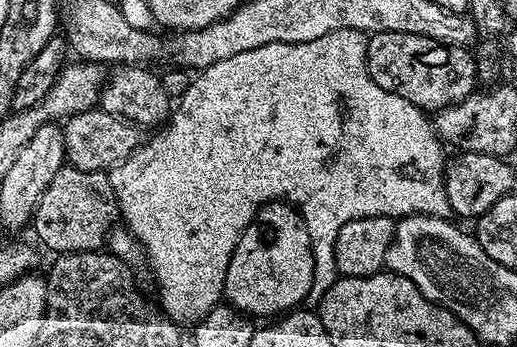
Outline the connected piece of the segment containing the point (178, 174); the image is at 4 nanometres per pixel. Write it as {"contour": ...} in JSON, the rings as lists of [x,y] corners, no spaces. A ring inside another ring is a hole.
{"contour":[[[344,28],[331,34],[323,34],[323,38],[315,38],[315,42],[299,42],[284,44],[271,42],[267,46],[255,46],[255,50],[243,50],[243,54],[231,54],[231,58],[223,58],[211,66],[200,69],[197,76],[185,88],[181,101],[176,101],[171,115],[158,136],[146,139],[142,144],[122,160],[116,168],[108,169],[111,190],[115,190],[120,219],[124,227],[133,233],[133,237],[141,243],[144,259],[153,267],[153,276],[157,279],[157,288],[161,291],[160,311],[164,312],[178,326],[195,326],[205,318],[211,309],[222,303],[225,291],[225,267],[229,264],[229,255],[233,253],[235,241],[241,237],[249,225],[257,209],[262,204],[281,202],[294,207],[301,213],[301,220],[307,226],[307,234],[313,247],[313,285],[307,300],[313,306],[320,305],[321,299],[331,290],[331,286],[339,279],[335,266],[335,238],[337,232],[347,222],[355,218],[371,218],[372,216],[443,216],[450,215],[445,189],[446,149],[422,109],[416,108],[407,98],[399,98],[399,94],[391,94],[383,90],[371,78],[369,67],[365,61],[369,41],[366,33]]]}

